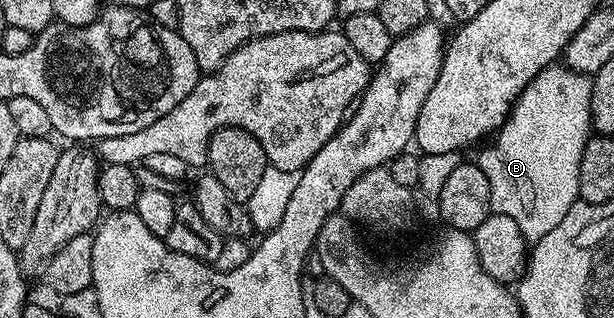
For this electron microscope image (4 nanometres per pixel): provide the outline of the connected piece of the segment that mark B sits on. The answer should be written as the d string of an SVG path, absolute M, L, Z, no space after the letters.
M566 66L547 68L537 74L537 78L533 78L533 82L529 82L516 98L507 121L487 142L491 144L484 143L478 149L477 163L481 170L485 170L485 178L489 178L492 213L513 218L528 242L545 238L550 228L557 226L557 222L561 222L561 218L565 218L565 214L569 214L571 207L579 200L581 154L585 154L587 141L593 135L592 98L593 79L588 73L574 72Z

